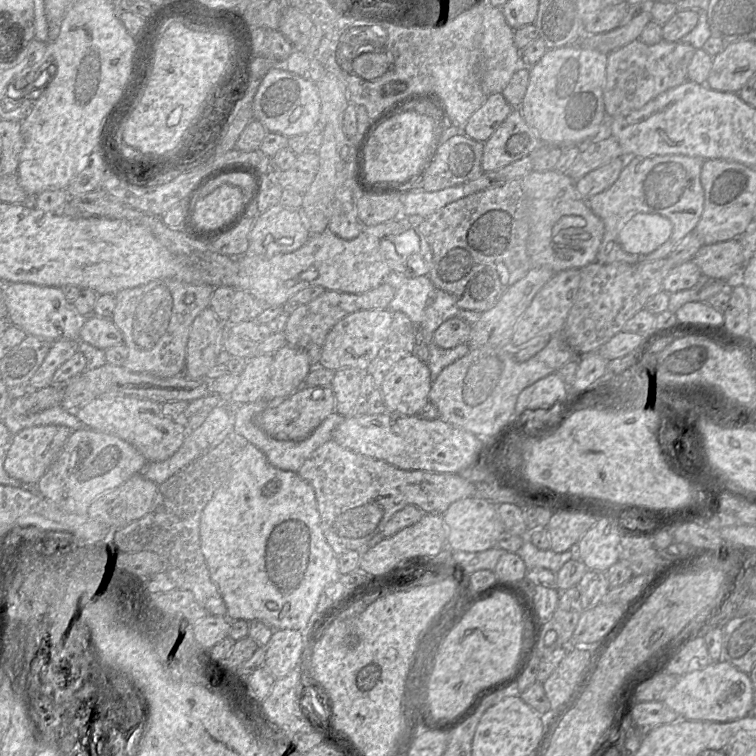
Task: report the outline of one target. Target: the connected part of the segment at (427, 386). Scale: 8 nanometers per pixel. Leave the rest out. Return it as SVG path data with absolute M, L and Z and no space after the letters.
M414 353L400 359L385 375L379 390L386 412L417 415L429 402L432 381L427 363Z

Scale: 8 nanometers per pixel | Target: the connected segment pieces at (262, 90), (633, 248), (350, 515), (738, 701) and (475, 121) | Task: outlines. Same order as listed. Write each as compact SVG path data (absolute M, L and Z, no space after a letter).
M275 65L264 76L253 101L254 119L260 121L268 132L290 137L308 134L318 126L321 105L317 85L308 77L287 71L284 65Z
M657 214L634 215L619 233L619 243L629 254L647 255L664 244L672 234L672 223Z
M333 440L325 442L314 450L297 473L314 490L324 538L337 556L357 550L381 533L388 520L406 505L414 505L424 513L443 514L455 501L475 496L474 482L459 474L402 470L384 461L350 451Z
M719 660L707 667L681 676L663 699L670 709L688 721L727 723L751 715L755 705L750 674Z
M502 93L491 94L468 119L463 133L471 139L485 143L506 120L512 110L513 108Z

